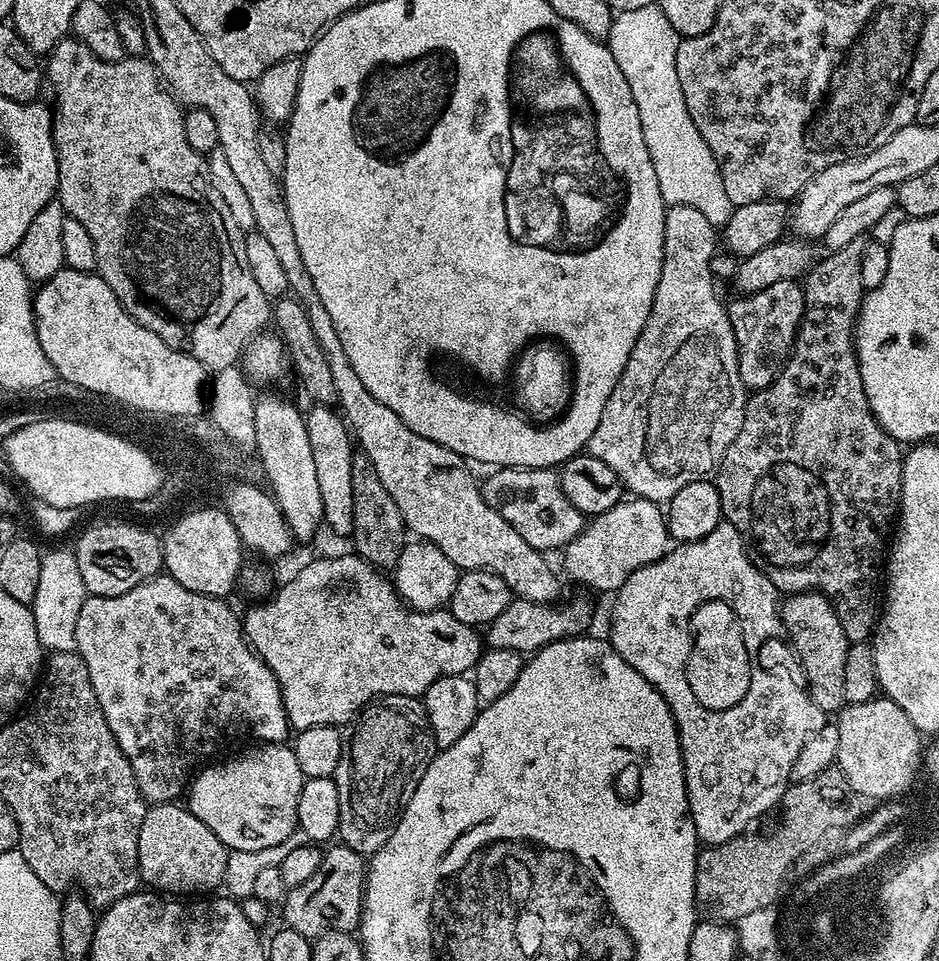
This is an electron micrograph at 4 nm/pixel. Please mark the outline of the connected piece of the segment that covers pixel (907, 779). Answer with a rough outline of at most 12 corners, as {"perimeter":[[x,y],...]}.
{"perimeter":[[887,698],[845,704],[835,767],[865,801],[904,798],[922,733]]}

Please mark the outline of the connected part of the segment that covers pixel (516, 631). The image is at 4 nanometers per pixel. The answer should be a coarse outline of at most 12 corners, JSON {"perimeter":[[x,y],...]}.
{"perimeter":[[514,598],[488,648],[521,654],[589,631],[592,608]]}

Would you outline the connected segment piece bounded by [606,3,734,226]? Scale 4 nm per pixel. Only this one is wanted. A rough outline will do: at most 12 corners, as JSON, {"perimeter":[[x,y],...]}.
{"perimeter":[[653,3],[606,43],[638,102],[665,205],[723,226],[734,205],[698,134]]}

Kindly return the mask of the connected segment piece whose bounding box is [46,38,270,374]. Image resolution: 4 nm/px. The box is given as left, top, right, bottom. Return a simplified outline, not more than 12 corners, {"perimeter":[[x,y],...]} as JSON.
{"perimeter":[[46,56],[58,202],[209,373],[270,324],[152,61]]}

